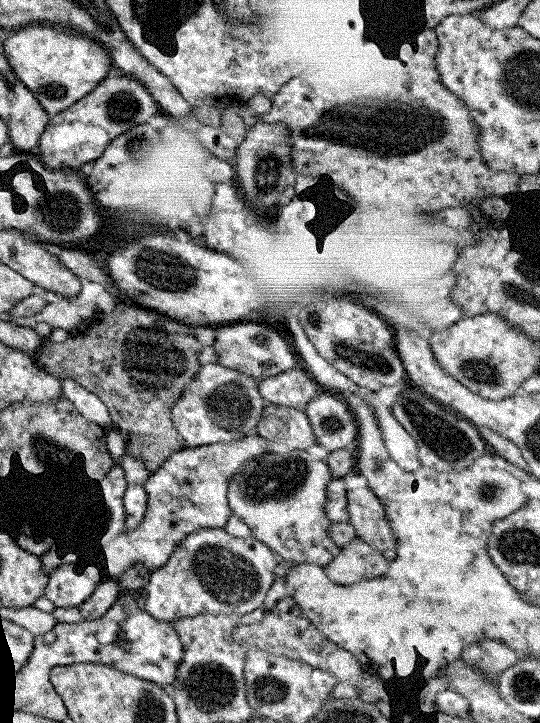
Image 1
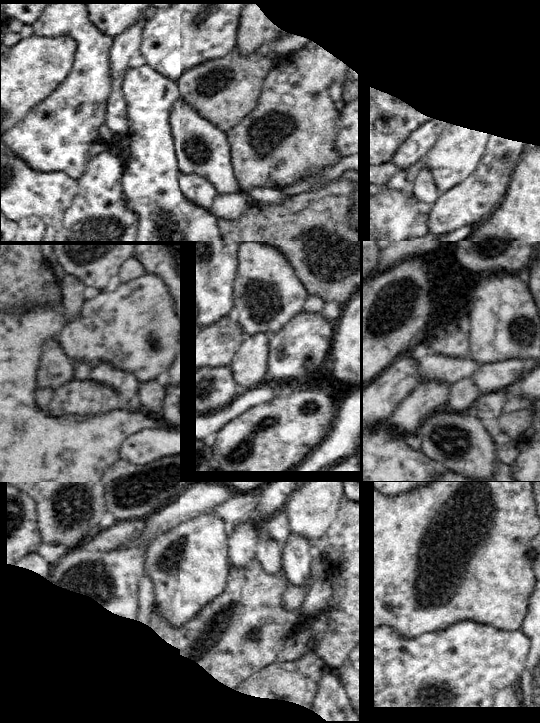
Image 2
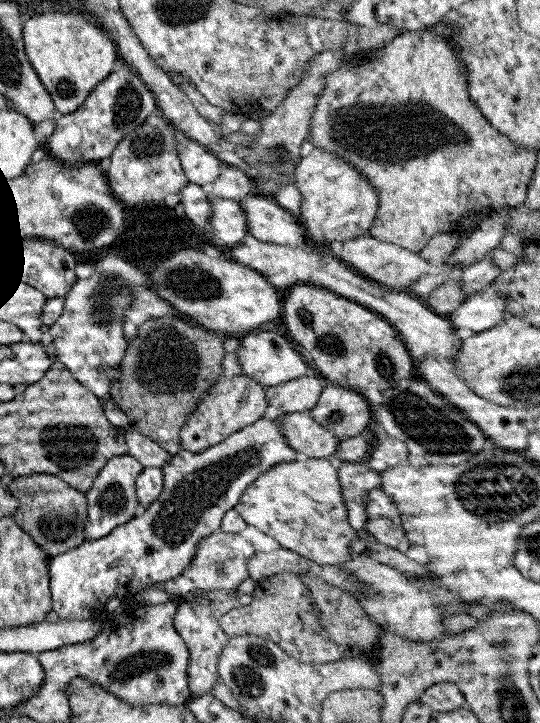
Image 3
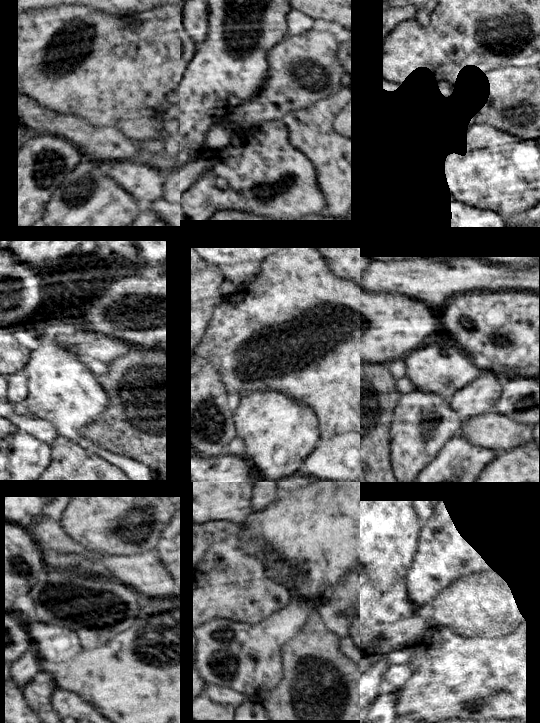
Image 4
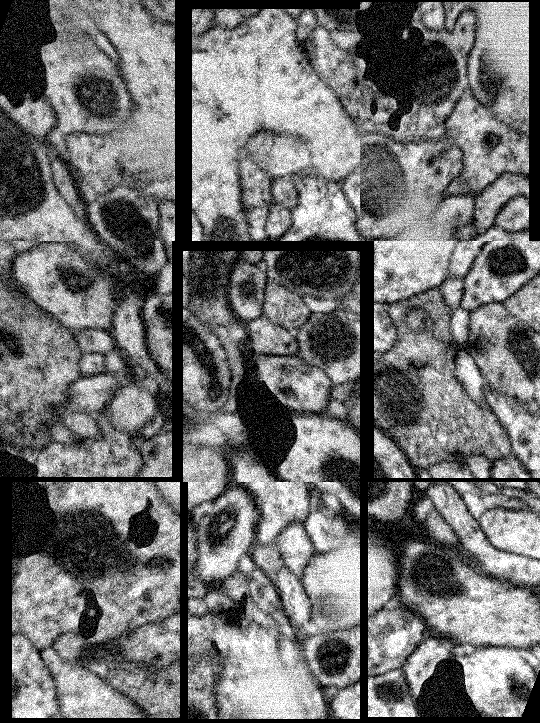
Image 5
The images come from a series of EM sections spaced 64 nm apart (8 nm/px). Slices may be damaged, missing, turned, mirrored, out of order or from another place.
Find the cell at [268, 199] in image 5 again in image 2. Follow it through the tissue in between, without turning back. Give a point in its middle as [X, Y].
[85, 396]

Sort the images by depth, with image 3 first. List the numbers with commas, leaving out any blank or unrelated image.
3, 4, 2, 1, 5

